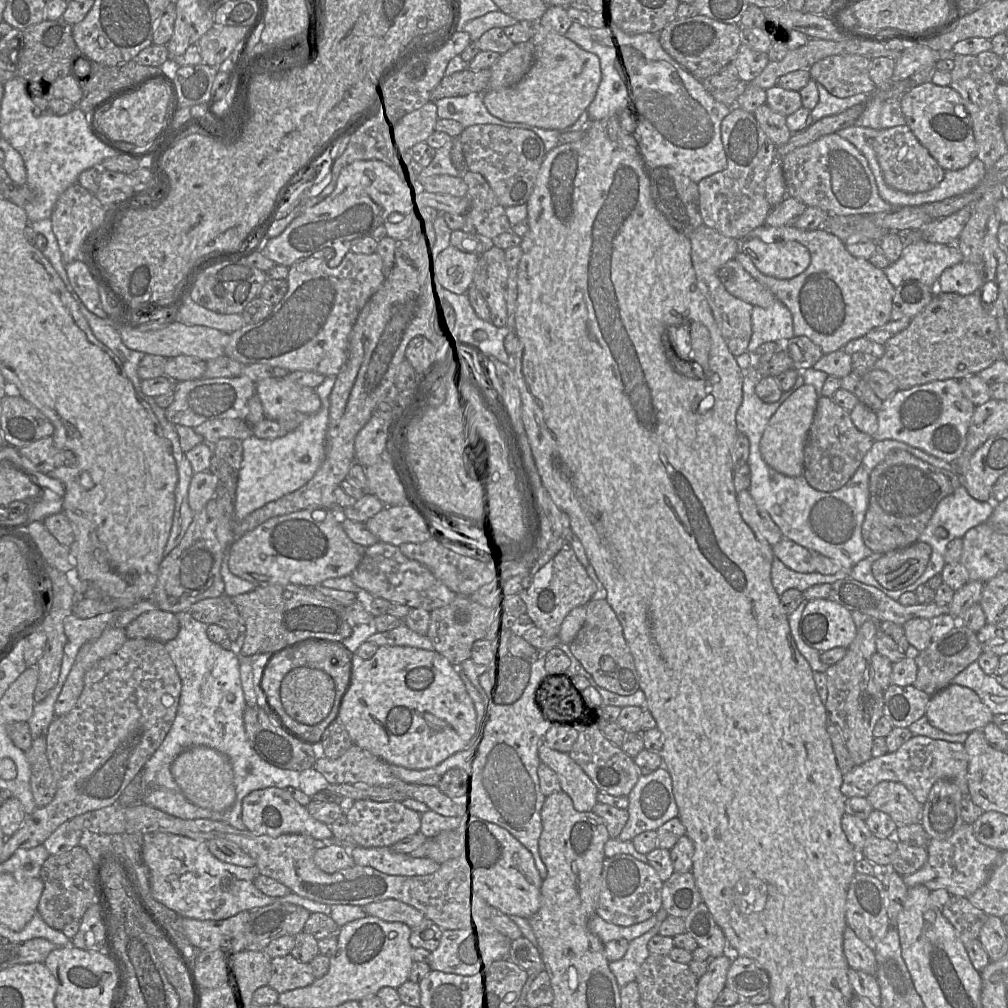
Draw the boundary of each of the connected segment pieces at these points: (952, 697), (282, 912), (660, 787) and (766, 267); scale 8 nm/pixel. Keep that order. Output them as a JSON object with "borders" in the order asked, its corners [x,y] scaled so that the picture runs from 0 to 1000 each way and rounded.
{"borders":[[[[942,679],[924,690],[919,708],[922,717],[940,728],[974,724],[986,708],[962,683]]],[[[274,894],[248,905],[245,917],[245,941],[244,943],[262,943],[265,938],[272,932],[282,929],[294,929],[302,922],[302,918],[308,909],[308,905],[301,899]]],[[[655,761],[644,769],[636,769],[623,789],[624,812],[613,832],[627,834],[632,828],[640,824],[652,823],[662,814],[673,811],[674,803],[668,787],[668,777],[665,767],[660,761]]],[[[751,235],[737,236],[733,249],[740,252],[757,272],[771,277],[785,277],[804,263],[802,247],[790,239],[760,241]]]]}

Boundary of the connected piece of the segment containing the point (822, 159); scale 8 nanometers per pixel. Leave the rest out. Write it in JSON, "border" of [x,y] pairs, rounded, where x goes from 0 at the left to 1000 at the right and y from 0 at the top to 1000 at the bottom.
{"border":[[[831,132],[818,134],[781,153],[776,157],[776,170],[780,194],[793,198],[801,205],[812,205],[823,213],[866,213],[888,207],[873,195],[857,154]]]}

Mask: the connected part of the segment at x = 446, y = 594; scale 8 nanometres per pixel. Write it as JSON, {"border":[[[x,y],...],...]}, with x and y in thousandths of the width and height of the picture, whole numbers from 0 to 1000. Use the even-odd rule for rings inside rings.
{"border":[[[377,537],[362,544],[361,552],[349,567],[348,573],[354,582],[366,589],[408,604],[420,603],[429,606],[445,599],[452,590],[422,562],[400,551],[396,543]]]}

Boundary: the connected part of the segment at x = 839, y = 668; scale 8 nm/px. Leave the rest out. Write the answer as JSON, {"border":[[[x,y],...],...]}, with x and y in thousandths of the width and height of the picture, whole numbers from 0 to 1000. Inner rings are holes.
{"border":[[[861,615],[851,623],[846,637],[836,654],[819,665],[821,690],[817,697],[821,716],[829,718],[835,726],[842,747],[848,759],[854,759],[865,752],[866,723],[876,710],[877,687],[866,675],[865,651],[869,647],[871,618]]]}

